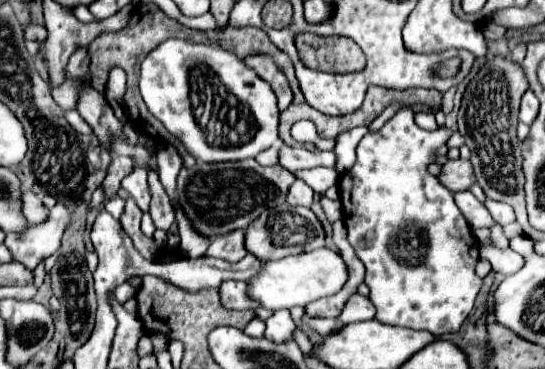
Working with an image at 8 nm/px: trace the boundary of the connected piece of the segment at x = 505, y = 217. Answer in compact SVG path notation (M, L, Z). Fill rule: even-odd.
M486 200L486 208L490 210L492 218L494 218L498 224L510 224L510 222L516 220L514 210L512 210L508 204L504 204L504 202L492 202L492 200Z

